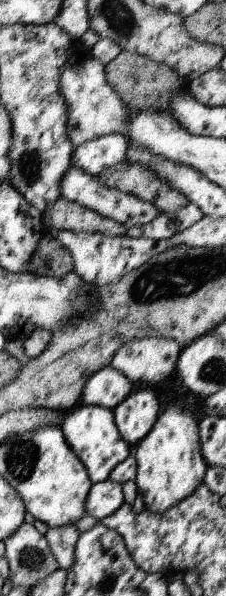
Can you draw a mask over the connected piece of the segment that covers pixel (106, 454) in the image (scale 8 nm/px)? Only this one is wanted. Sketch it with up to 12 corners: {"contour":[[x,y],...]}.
{"contour":[[80,402],[61,430],[93,484],[132,455],[113,410]]}

